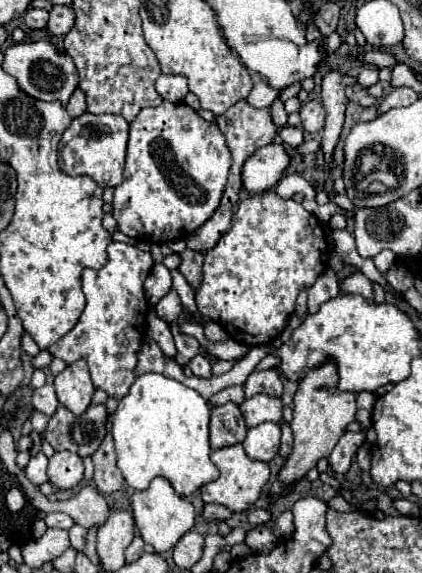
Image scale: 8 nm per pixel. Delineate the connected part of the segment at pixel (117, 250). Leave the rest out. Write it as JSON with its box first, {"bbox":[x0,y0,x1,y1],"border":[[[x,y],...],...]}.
{"bbox":[49,243,153,399],"border":[[[111,243],[107,247],[107,263],[95,271],[83,271],[83,293],[87,299],[85,311],[77,325],[49,347],[53,357],[63,359],[67,365],[83,359],[89,365],[91,379],[95,389],[105,391],[113,399],[123,399],[129,393],[129,387],[135,381],[137,353],[141,351],[141,325],[143,313],[137,311],[137,291],[143,289],[143,281],[151,271],[153,259],[149,253],[129,245],[129,243]]]}

